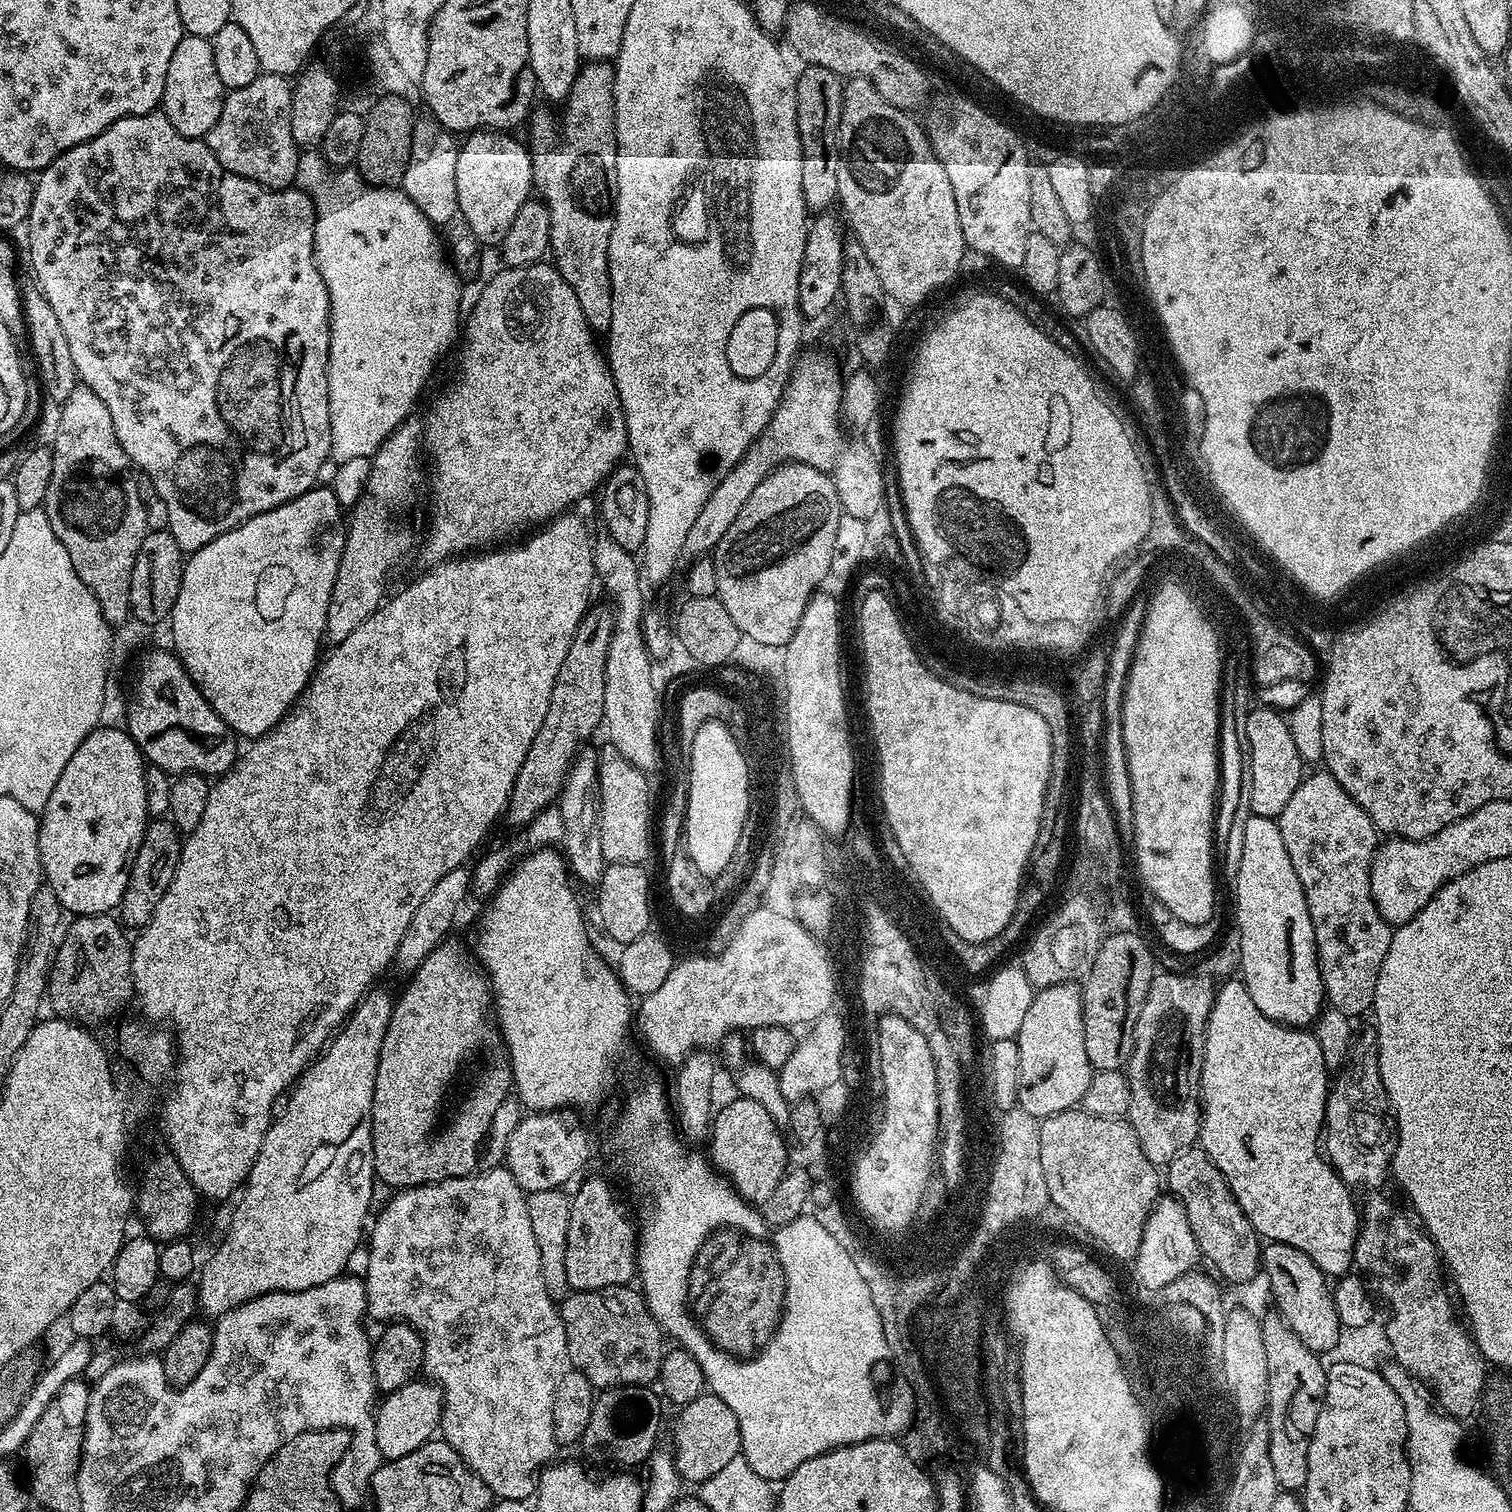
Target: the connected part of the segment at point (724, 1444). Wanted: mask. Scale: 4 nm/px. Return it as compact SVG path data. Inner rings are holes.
M705 1392L693 1402L683 1405L679 1412L672 1445L675 1468L685 1483L699 1484L711 1475L718 1474L732 1458L741 1453L738 1420L730 1406L711 1392Z

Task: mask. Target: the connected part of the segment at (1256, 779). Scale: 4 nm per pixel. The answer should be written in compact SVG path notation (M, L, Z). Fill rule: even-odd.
M1256 706L1249 716L1243 717L1242 740L1246 745L1246 772L1250 777L1246 784L1246 804L1252 807L1249 808L1251 815L1278 818L1282 810L1286 810L1286 802L1290 802L1294 790L1298 790L1306 768L1305 761L1298 754L1298 746L1294 746L1294 738L1290 738L1287 719L1275 708Z

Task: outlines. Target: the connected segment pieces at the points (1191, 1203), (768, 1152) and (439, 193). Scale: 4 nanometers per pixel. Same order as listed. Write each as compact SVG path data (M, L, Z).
M1193 1146L1166 1165L1166 1188L1175 1196L1182 1210L1186 1210L1186 1218L1190 1222L1190 1230L1194 1230L1201 1257L1216 1267L1215 1275L1221 1281L1248 1284L1255 1276L1261 1275L1262 1238L1246 1218L1242 1206L1238 1206L1226 1178L1218 1166L1210 1162L1203 1148Z
M735 1099L711 1117L710 1163L749 1204L762 1206L789 1167L789 1145L784 1144L784 1136L776 1120L760 1103Z
M430 118L417 119L413 123L410 162L407 163L400 188L436 226L456 218L459 213L454 183L458 144L454 140L453 135Z

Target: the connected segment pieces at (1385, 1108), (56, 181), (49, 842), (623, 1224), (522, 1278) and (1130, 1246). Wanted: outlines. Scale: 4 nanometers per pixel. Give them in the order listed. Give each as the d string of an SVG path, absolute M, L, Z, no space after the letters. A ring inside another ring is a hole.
M1368 1030L1355 1037L1354 1047L1344 1061L1344 1065L1335 1073L1328 1090L1324 1131L1322 1133L1322 1152L1333 1170L1349 1189L1380 1188L1390 1176L1392 1155L1396 1149L1396 1117L1388 1105L1388 1095L1382 1086L1380 1077L1380 1043L1376 1040L1375 1031Z
M162 110L122 118L102 130L102 134L66 150L35 177L34 189L26 227L28 226L28 256L32 259L32 272L37 280L35 283L46 302L50 302L50 307L54 309L54 315L58 317L58 323L66 334L66 342L70 342L70 358L74 358L79 383L94 390L94 394L102 398L106 410L110 410L110 419L114 421L114 434L122 450L126 450L128 459L141 473L144 471L148 475L148 480L152 483L157 498L164 504L165 514L168 515L167 531L172 533L174 542L178 542L181 550L186 554L197 552L199 548L206 546L206 542L238 527L252 516L274 510L317 487L319 480L316 479L319 478L324 463L329 463L332 454L328 401L330 298L314 256L316 207L312 205L308 193L300 191L296 186L263 188L258 182L247 180L238 174L230 174L230 170L226 170L218 162L218 158L214 158L203 139L195 140L178 134L178 130L170 126L170 118L166 118ZM130 212L150 212L148 216L144 216L144 224L148 222L152 224L152 228L160 230L154 230L150 236L144 236L142 242L138 240L138 236L130 236L132 232L126 230L126 224L130 222ZM244 344L260 346L260 356L264 356L264 364L268 364L268 368L260 364L260 380L272 380L272 356L280 360L280 384L276 384L276 392L272 392L272 388L260 388L260 396L264 396L264 400L252 400L252 404L272 404L272 396L276 396L276 408L272 408L276 416L228 416L228 420L232 420L232 424L236 424L236 428L240 428L240 432L244 432L244 436L248 436L248 440L252 440L252 444L260 448L260 458L250 458L244 464L238 484L240 492L232 492L232 484L224 480L228 472L220 472L220 468L195 468L196 484L192 484L192 470L184 468L184 472L180 472L180 500L174 500L170 470L178 454L194 442L218 442L226 434L220 418L214 414L214 382L218 382L218 376L226 374L224 366L230 362L230 354Z
M98 726L74 750L74 758L66 762L50 802L46 802L40 821L40 865L44 868L43 879L54 890L61 908L73 917L103 916L119 909L120 899L130 878L132 859L138 854L138 846L144 837L144 829L150 823L146 810L146 761L140 754L136 741L123 727Z
M592 1176L589 1180L579 1181L580 1189L570 1196L570 1226L566 1230L566 1282L572 1292L602 1290L619 1284L631 1285L636 1270L636 1245L638 1243L638 1224L628 1213L626 1205L620 1201L618 1193L612 1189L608 1180Z
M504 1166L450 1178L437 1184L419 1184L417 1188L397 1191L393 1196L396 1197L380 1213L375 1213L370 1224L370 1235L366 1240L370 1262L362 1279L364 1289L368 1291L367 1315L371 1319L373 1316L376 1320L384 1320L383 1322L409 1324L420 1333L424 1339L423 1375L440 1389L444 1398L439 1426L442 1438L458 1453L464 1465L474 1470L474 1474L478 1474L482 1482L486 1482L493 1497L527 1501L536 1491L536 1477L540 1469L553 1463L555 1456L552 1455L558 1451L554 1438L552 1403L557 1380L563 1378L570 1368L566 1326L560 1317L557 1301L546 1294L546 1282L542 1282L542 1258L538 1254L538 1242L534 1242L534 1230L530 1227L528 1197Z
M1075 1107L1043 1117L1040 1130L1042 1173L1048 1177L1056 1202L1087 1232L1100 1236L1116 1255L1132 1255L1140 1224L1162 1195L1162 1176L1156 1173L1157 1165L1142 1154L1131 1124L1124 1118L1098 1118Z

